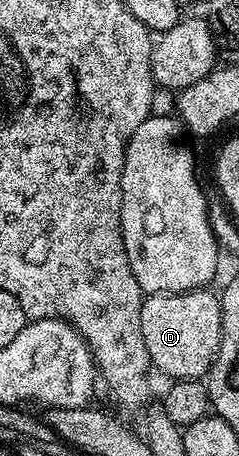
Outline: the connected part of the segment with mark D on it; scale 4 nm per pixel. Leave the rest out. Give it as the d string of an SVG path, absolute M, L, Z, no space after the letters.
M209 288L192 289L188 293L151 293L145 298L140 307L140 331L144 331L144 347L148 347L151 366L162 373L167 373L170 379L202 379L210 372L210 366L214 364L214 356L218 354L220 339L222 338L222 302L219 294L209 293Z

